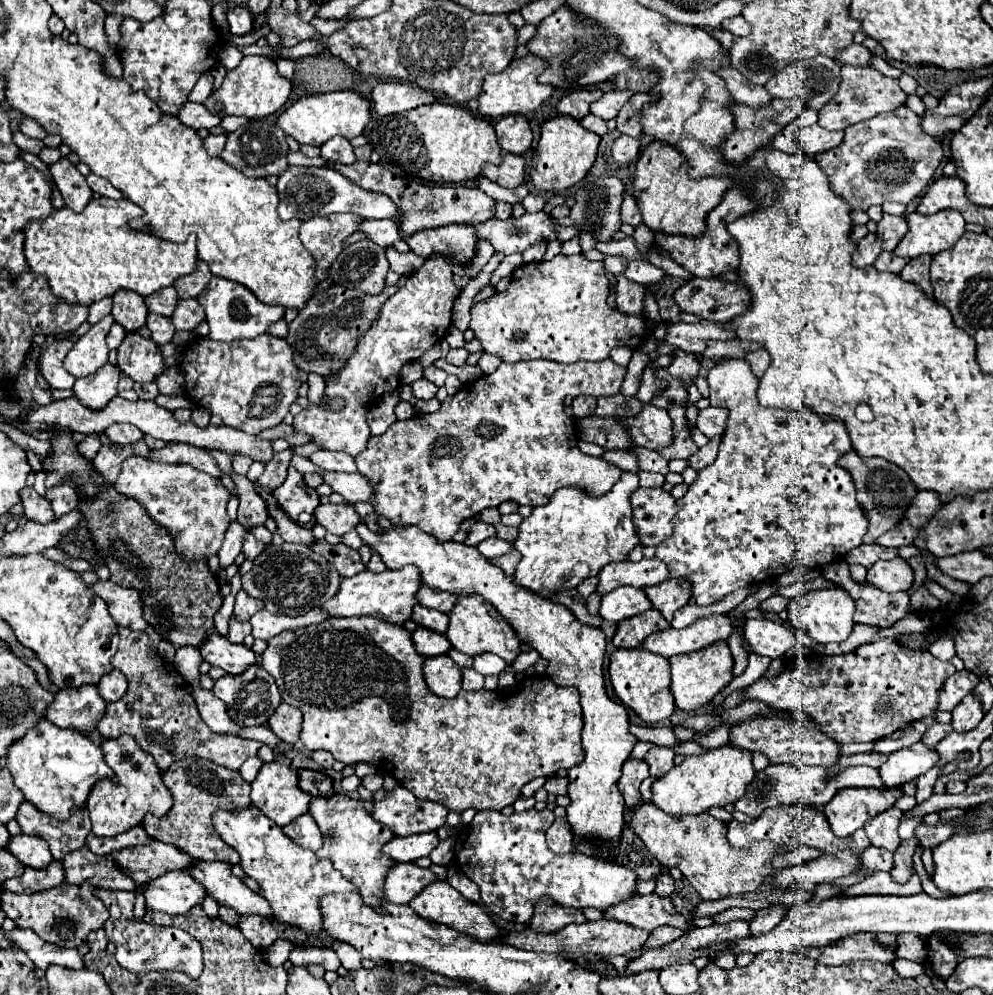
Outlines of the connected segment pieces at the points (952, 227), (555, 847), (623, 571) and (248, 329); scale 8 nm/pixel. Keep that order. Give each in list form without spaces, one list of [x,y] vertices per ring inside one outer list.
[[[941,210],[931,216],[911,212],[907,218],[907,234],[897,244],[895,254],[901,258],[917,258],[921,254],[937,254],[951,248],[965,232],[965,220],[957,210]]]
[[[555,818],[551,828],[547,830],[547,846],[557,854],[569,854],[573,850],[575,836],[571,834],[571,826],[565,818]]]
[[[643,558],[639,562],[611,562],[605,566],[599,574],[599,586],[597,594],[607,594],[619,586],[633,586],[633,588],[645,588],[655,586],[659,582],[665,582],[669,578],[667,566],[659,558]]]
[[[217,276],[211,278],[209,286],[203,290],[203,294],[197,300],[201,302],[201,306],[207,312],[207,324],[211,328],[209,338],[221,340],[221,342],[255,338],[259,334],[265,334],[273,322],[277,322],[285,316],[285,310],[281,306],[267,306],[267,304],[259,302],[245,286],[225,280],[225,278],[217,278]]]

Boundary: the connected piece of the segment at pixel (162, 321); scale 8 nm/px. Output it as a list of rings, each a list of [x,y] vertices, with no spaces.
[[[149,314],[147,318],[147,328],[151,330],[151,338],[157,342],[157,344],[169,344],[173,340],[173,334],[175,334],[175,326],[171,322],[171,318],[165,318],[161,314]]]

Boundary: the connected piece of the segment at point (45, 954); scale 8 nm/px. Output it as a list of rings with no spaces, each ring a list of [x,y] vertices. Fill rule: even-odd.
[[[15,928],[11,932],[7,932],[7,936],[17,944],[17,948],[21,948],[33,962],[37,968],[47,970],[47,966],[57,964],[57,966],[65,966],[71,970],[81,970],[85,968],[83,956],[75,950],[75,948],[61,948],[61,946],[53,946],[45,940],[41,940],[33,930],[21,930]]]

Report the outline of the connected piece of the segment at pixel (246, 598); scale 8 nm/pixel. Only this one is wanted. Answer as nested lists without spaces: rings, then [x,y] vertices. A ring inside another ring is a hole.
[[[243,590],[237,594],[237,602],[235,602],[235,618],[237,620],[249,620],[255,612],[259,612],[259,610],[263,610],[265,608],[265,604],[261,602],[261,600],[257,600],[257,598],[251,598],[249,594],[245,594]]]

